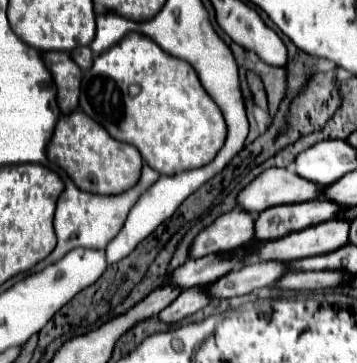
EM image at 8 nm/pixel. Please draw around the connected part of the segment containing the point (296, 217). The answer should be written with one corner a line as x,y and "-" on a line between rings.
314,199
292,205
276,205
262,211
254,221
254,237
260,241
280,239
288,233
306,229
310,225
330,221
340,213
340,205
326,199

